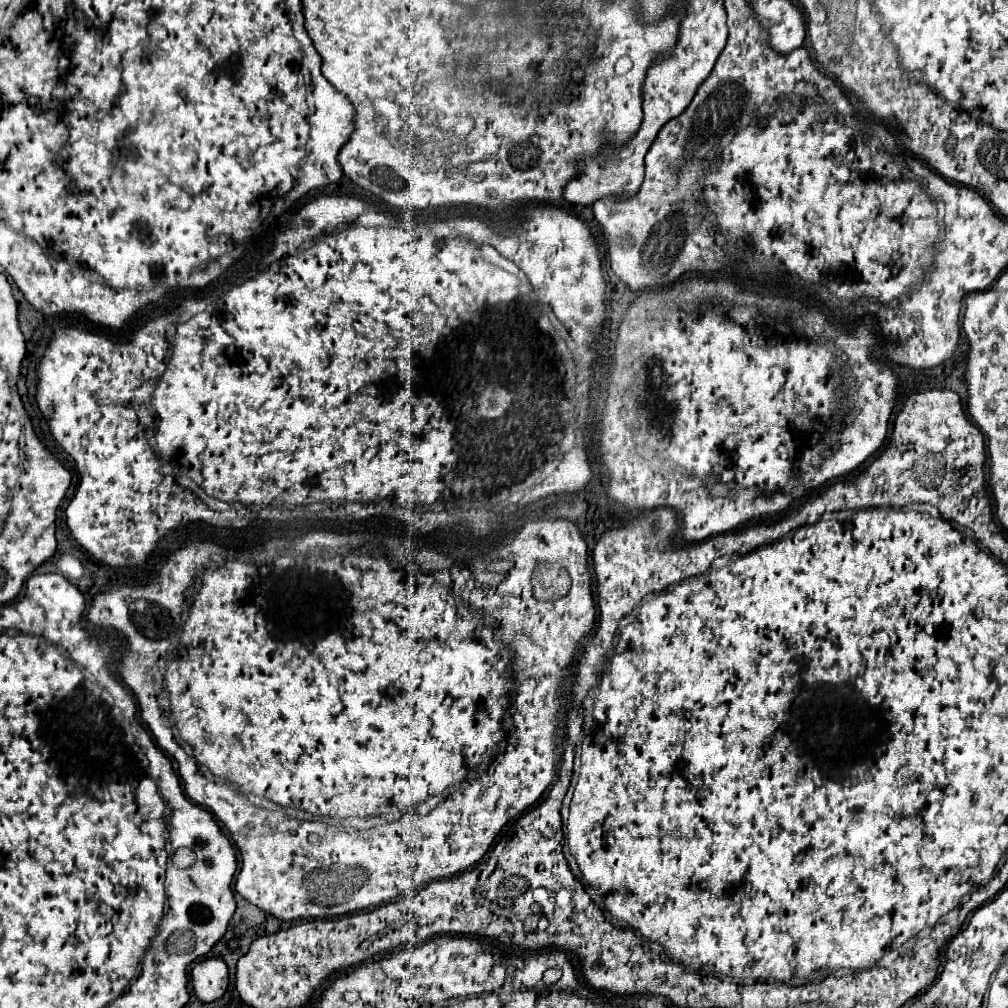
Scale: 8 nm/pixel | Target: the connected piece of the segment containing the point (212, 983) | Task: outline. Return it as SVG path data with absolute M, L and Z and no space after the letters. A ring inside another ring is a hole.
M206 958L190 970L190 982L200 1002L220 1000L228 988L228 966L222 958Z

